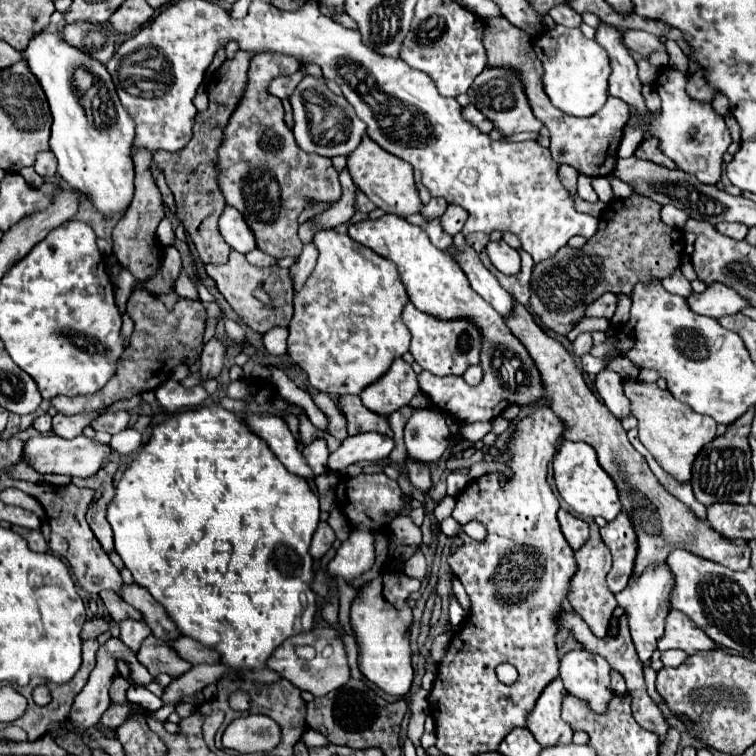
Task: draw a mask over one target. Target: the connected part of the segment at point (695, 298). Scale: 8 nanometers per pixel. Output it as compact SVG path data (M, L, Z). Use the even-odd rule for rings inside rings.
M713 283L703 293L693 293L689 297L689 307L695 313L707 315L707 317L735 315L749 305L751 305L749 299L745 299L735 289L731 289L723 283Z

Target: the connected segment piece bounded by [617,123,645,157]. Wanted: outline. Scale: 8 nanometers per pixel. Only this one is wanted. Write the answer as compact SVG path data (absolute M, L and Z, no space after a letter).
M629 123L629 125L625 127L625 131L623 131L623 137L621 137L617 155L619 155L619 157L631 157L633 151L635 151L635 145L639 145L639 141L643 141L643 137L645 137L645 131Z

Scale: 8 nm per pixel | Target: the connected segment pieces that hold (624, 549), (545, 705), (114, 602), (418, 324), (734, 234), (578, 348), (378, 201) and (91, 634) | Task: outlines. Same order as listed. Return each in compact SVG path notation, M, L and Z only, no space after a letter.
M619 513L601 529L601 537L613 555L613 569L607 575L607 585L613 593L619 593L627 587L633 561L635 561L635 531L625 513Z
M553 679L539 695L535 707L527 715L527 729L535 735L541 747L565 745L573 739L573 729L561 719L561 697L565 693L563 683Z
M101 591L99 597L101 597L101 601L103 601L107 613L109 613L117 623L123 621L123 619L129 619L129 617L131 617L131 619L141 619L141 613L139 613L137 609L133 609L129 603L125 603L119 595L115 595L115 591Z
M407 301L405 309L403 309L403 323L407 325L407 329L413 335L411 347L409 347L411 355L425 371L431 371L433 375L441 375L441 377L449 375L449 373L463 375L469 365L475 365L481 359L479 351L481 351L481 343L483 343L483 333L467 317L443 321L429 313L419 311L411 301Z
M719 223L719 231L731 239L745 239L747 235L747 225L743 223Z
M581 333L581 335L579 335L575 341L573 341L573 353L575 353L577 357L587 355L587 353L591 351L591 347L593 347L591 333Z
M367 135L363 137L359 149L355 149L347 157L347 169L349 169L355 185L367 197L371 197L371 201L385 213L393 213L399 217L421 213L423 201L419 197L419 191L417 191L417 185L413 179L413 167L407 161L403 161L401 157L395 157L395 155L387 153L383 147L375 145L375 141L371 141Z
M95 617L95 619L91 619L91 621L87 621L87 623L83 625L81 637L83 637L83 639L95 639L97 635L101 635L101 633L107 631L107 629L109 629L109 627L107 627L107 621L101 619L101 617Z

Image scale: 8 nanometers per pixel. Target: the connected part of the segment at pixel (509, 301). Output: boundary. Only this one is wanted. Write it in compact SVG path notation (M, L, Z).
M457 233L455 237L455 247L459 249L459 255L455 257L455 261L461 265L463 273L467 275L471 287L487 301L493 305L493 309L507 319L513 313L513 297L497 283L497 279L483 267L483 263L479 261L479 255L465 245L465 237L463 233Z

